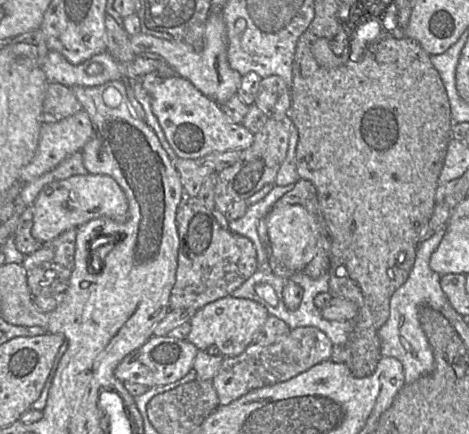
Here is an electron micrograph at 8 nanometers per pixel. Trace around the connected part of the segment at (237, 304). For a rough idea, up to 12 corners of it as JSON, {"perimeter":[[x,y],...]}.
{"perimeter":[[225,296],[196,311],[186,340],[235,357],[268,316],[253,300]]}

